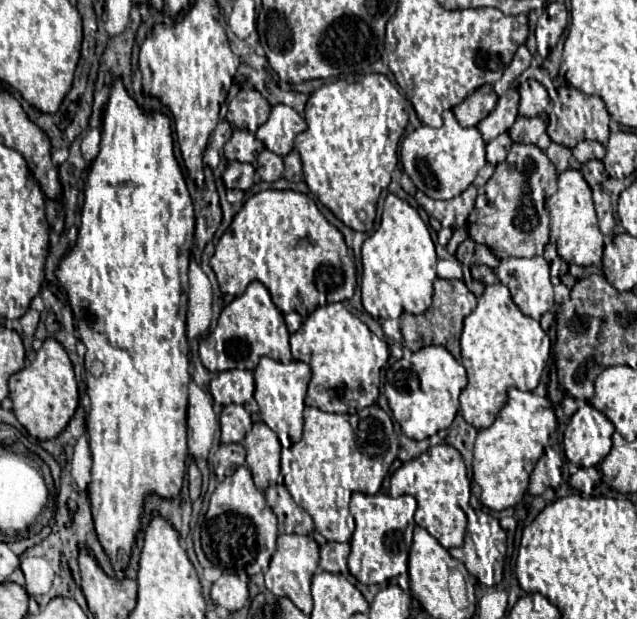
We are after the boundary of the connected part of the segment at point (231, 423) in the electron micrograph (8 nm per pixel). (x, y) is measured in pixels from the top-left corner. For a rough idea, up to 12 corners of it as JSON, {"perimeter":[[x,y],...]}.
{"perimeter":[[228,404],[220,414],[222,442],[242,442],[252,428],[244,406]]}

